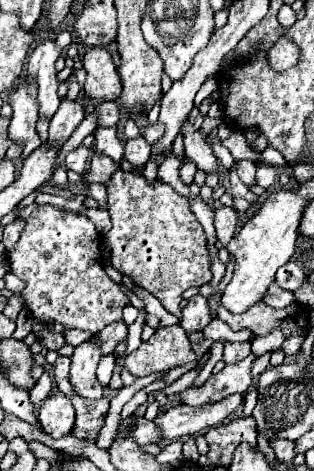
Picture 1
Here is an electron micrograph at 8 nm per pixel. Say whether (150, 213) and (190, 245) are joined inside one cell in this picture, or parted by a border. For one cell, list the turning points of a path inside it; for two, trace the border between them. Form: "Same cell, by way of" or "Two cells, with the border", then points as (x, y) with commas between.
Same cell, by way of (172, 224)

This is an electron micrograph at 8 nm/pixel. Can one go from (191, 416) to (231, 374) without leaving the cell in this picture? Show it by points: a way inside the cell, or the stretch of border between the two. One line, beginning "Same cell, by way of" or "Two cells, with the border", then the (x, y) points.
Two cells, with the border (181, 404), (203, 407), (207, 404), (217, 403), (224, 399), (224, 397), (234, 393), (242, 394)

